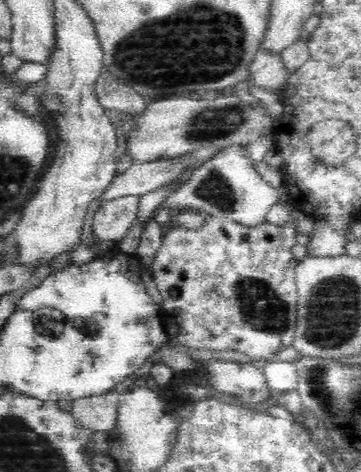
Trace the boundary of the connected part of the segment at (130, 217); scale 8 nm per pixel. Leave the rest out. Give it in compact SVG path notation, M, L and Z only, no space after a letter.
M122 195L102 201L91 224L95 240L117 245L126 235L132 221L139 216L138 195Z

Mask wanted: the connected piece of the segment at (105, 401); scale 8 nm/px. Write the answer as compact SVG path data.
M113 389L98 396L73 400L71 415L84 428L112 432L118 418L118 395Z

